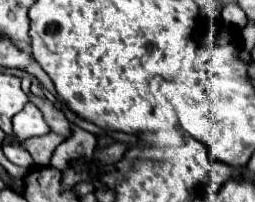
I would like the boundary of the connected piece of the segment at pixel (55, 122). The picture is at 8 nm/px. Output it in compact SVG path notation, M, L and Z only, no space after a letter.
M30 93L30 101L34 101L34 103L38 105L38 109L44 113L44 119L46 119L46 123L48 123L48 127L50 127L52 133L62 135L64 139L70 137L70 133L72 133L72 129L70 129L72 123L64 117L62 111L58 111L50 101L46 101L46 99L38 99L38 97L34 97L32 93Z

